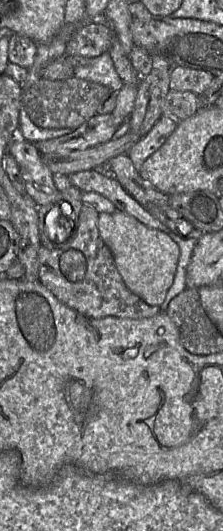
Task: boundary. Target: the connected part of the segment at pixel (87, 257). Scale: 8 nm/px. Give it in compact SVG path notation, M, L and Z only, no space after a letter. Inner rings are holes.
M83 204L74 233L65 243L54 249L40 246L39 282L61 303L88 318L143 319L157 315L160 312L158 306L147 305L124 284L110 249L100 237L98 215L94 207Z

